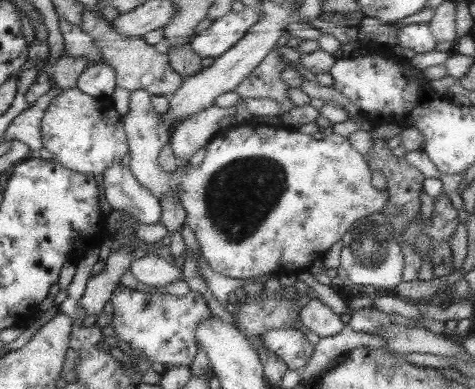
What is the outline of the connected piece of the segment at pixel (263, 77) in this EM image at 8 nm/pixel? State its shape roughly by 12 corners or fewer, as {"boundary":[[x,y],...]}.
{"boundary":[[274,48],[233,90],[239,98],[276,101],[281,116],[294,107],[280,78],[285,66]]}

